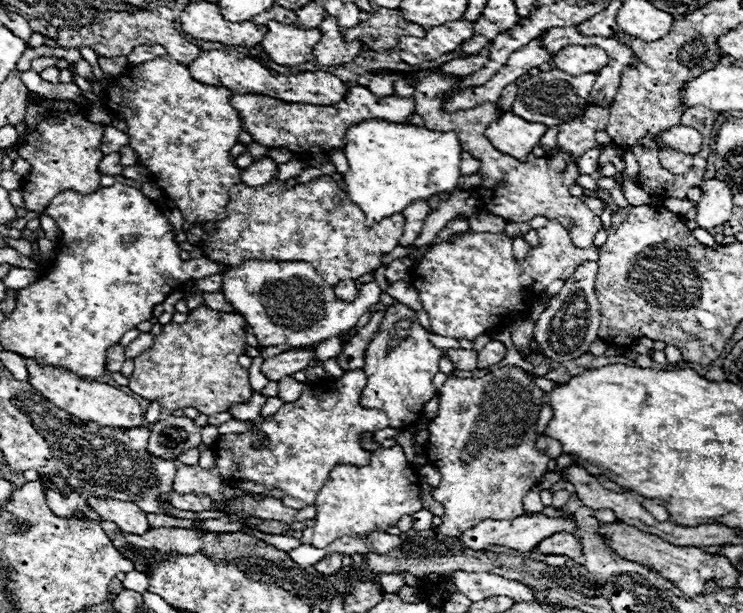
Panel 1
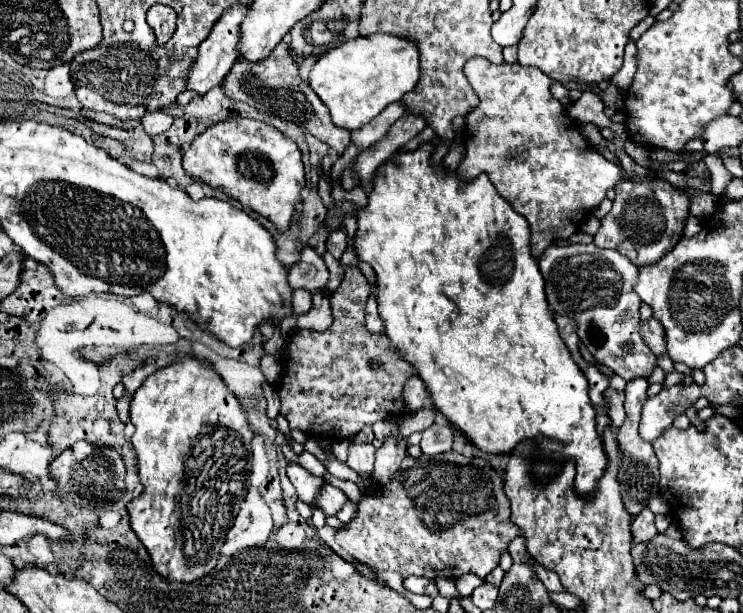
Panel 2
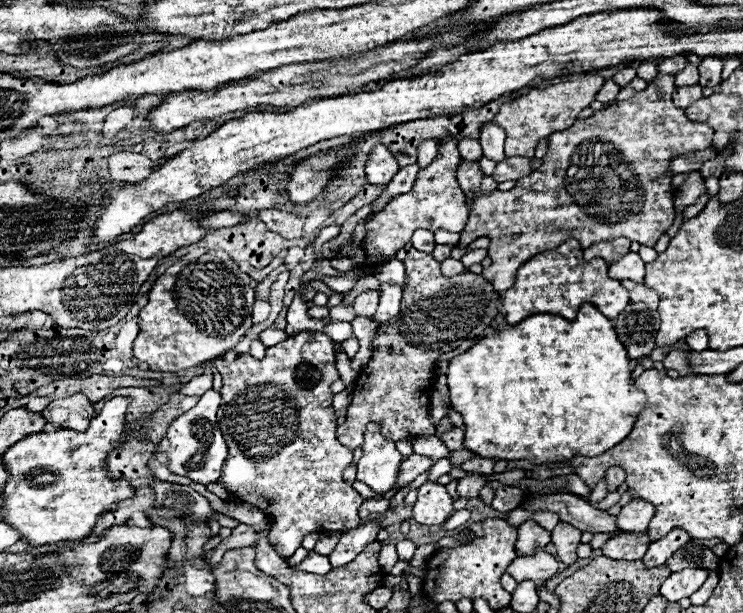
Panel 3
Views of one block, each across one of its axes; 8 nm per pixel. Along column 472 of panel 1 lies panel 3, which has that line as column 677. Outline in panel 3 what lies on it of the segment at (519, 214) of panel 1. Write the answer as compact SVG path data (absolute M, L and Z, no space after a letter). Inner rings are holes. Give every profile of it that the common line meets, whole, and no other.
M658 74L656 80L648 82L646 90L638 92L638 94L632 96L630 100L606 104L602 110L594 112L590 118L586 118L586 120L578 120L572 128L548 136L548 146L550 146L550 148L548 148L548 154L544 156L544 164L542 164L538 170L534 170L530 176L520 178L520 180L516 182L516 186L514 186L512 190L508 190L508 192L494 190L494 192L484 194L484 192L480 190L480 182L482 182L482 178L484 178L484 172L480 170L478 160L462 160L462 162L458 164L456 178L458 178L458 182L460 182L462 190L464 190L464 194L474 194L474 200L472 200L470 220L468 220L466 228L460 232L460 240L458 240L456 246L466 246L468 242L472 242L474 238L484 236L484 234L490 236L490 240L492 240L492 244L490 244L492 266L486 268L482 274L484 274L484 278L486 278L488 282L494 284L496 292L504 294L508 288L512 288L512 284L514 284L514 276L516 276L516 270L518 270L524 262L528 262L528 260L534 258L536 254L542 254L544 250L554 250L554 248L558 248L558 246L564 244L568 238L578 240L582 248L588 248L588 246L592 246L592 244L596 244L596 242L614 240L614 238L620 238L620 236L624 236L624 238L628 238L628 240L636 240L638 244L644 244L644 246L654 246L656 240L664 234L664 230L670 228L670 224L674 222L674 216L672 216L672 214L674 214L674 190L672 190L672 174L670 174L670 170L668 170L670 160L676 158L676 156L682 156L682 154L686 154L686 152L696 152L696 150L710 148L710 146L712 146L712 134L714 134L712 128L710 128L708 124L690 122L690 120L684 116L684 110L680 110L680 108L674 106L674 102L672 102L672 90L674 90L674 88L676 88L676 86L674 86L674 76L672 76L672 74Z

